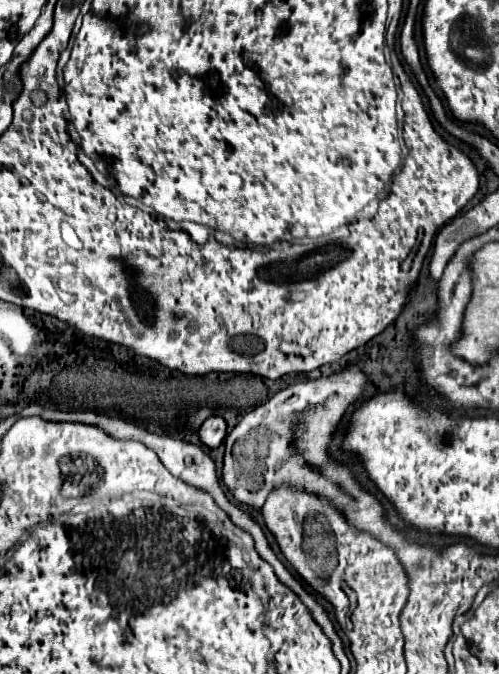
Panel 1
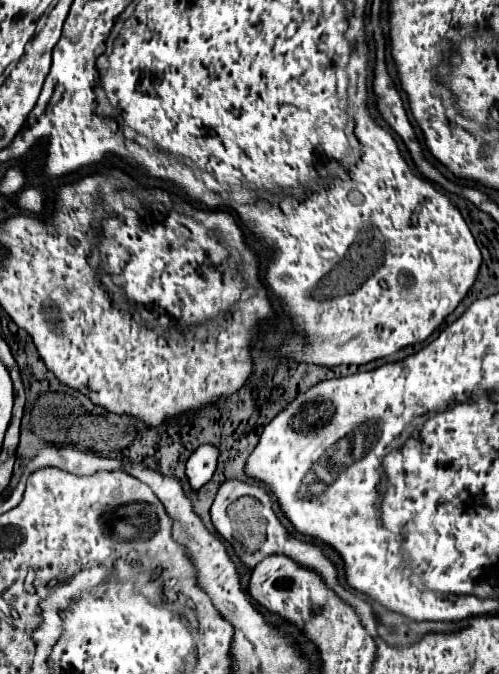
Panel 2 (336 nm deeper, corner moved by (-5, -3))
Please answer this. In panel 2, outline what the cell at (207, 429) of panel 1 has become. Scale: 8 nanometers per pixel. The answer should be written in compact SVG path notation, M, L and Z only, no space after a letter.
M203 444L199 446L187 460L187 478L191 488L201 488L207 484L215 472L219 458L219 448L213 444Z

